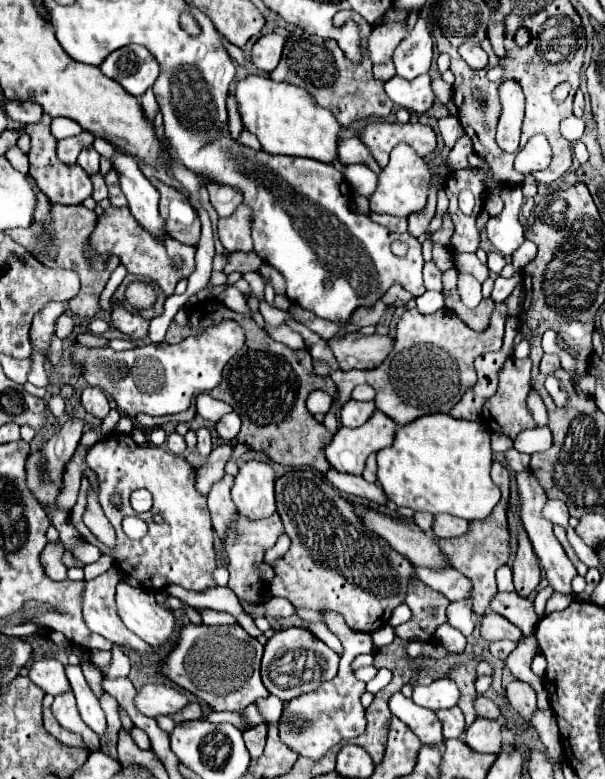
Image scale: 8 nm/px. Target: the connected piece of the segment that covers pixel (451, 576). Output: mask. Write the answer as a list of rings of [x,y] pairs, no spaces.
[[[416,567],[416,577],[424,581],[434,591],[440,591],[450,601],[466,601],[470,605],[470,591],[472,583],[460,575],[456,569],[444,569],[444,571],[432,571],[424,567]]]

